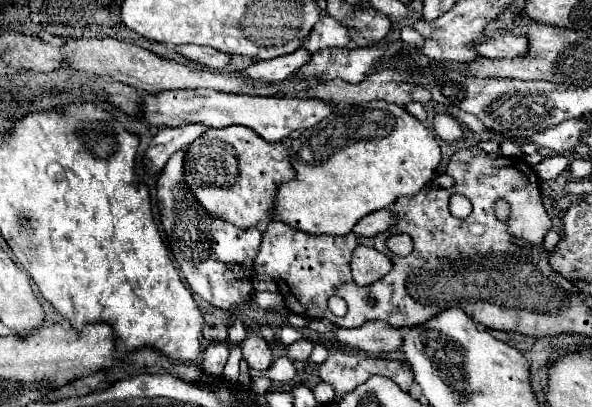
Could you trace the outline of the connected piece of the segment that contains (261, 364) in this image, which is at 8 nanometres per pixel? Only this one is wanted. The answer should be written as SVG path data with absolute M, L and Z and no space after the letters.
M254 329L246 331L246 337L238 343L238 347L242 349L242 357L252 369L264 371L272 365L272 351L268 343Z

